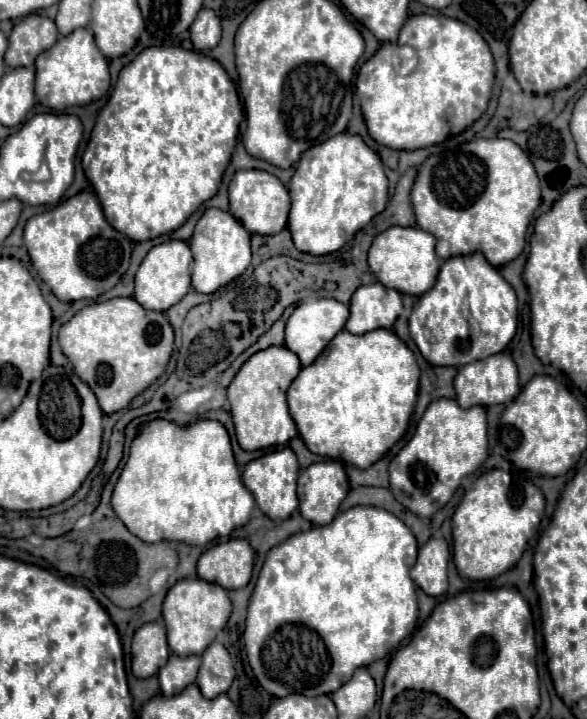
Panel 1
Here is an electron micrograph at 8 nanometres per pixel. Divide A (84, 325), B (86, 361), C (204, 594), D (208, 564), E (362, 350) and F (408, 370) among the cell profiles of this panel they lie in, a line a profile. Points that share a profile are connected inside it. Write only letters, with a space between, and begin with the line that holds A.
A B
C
D
E F

